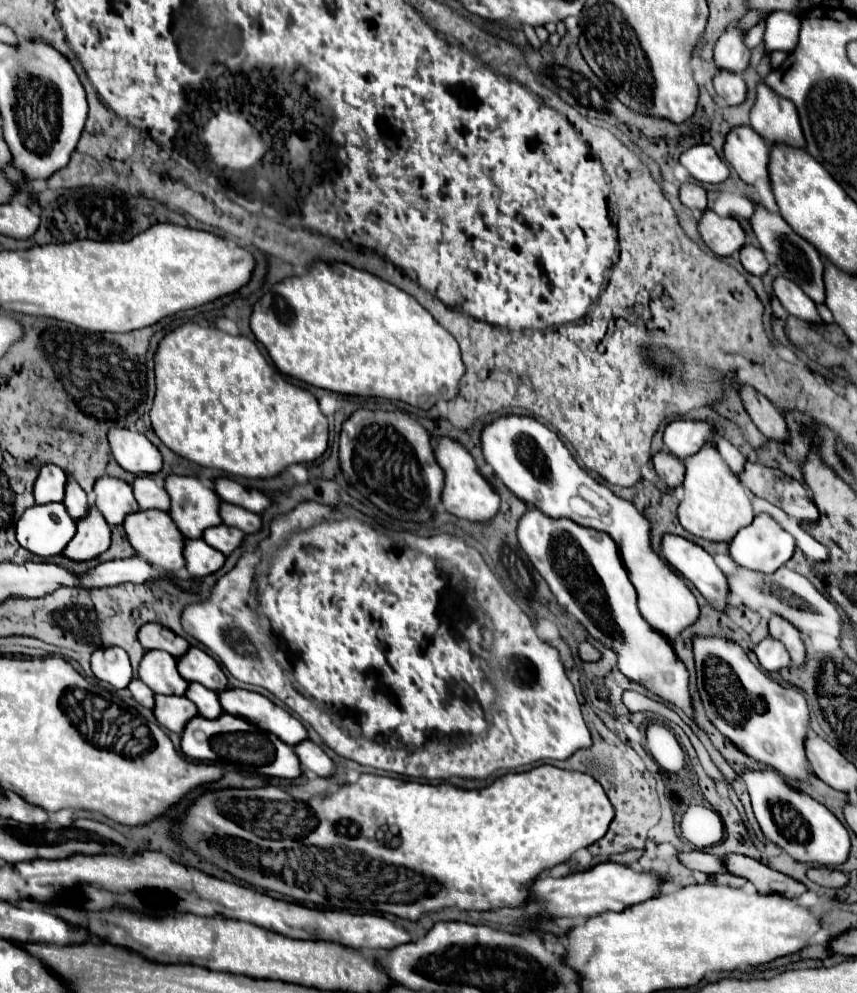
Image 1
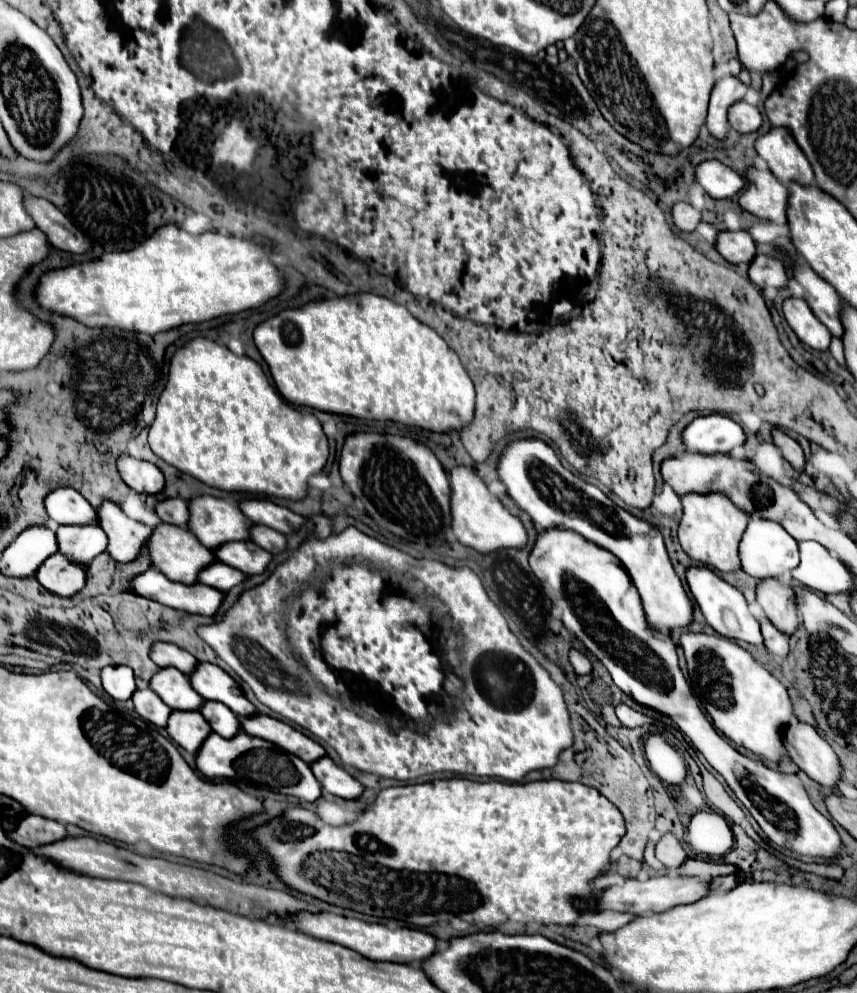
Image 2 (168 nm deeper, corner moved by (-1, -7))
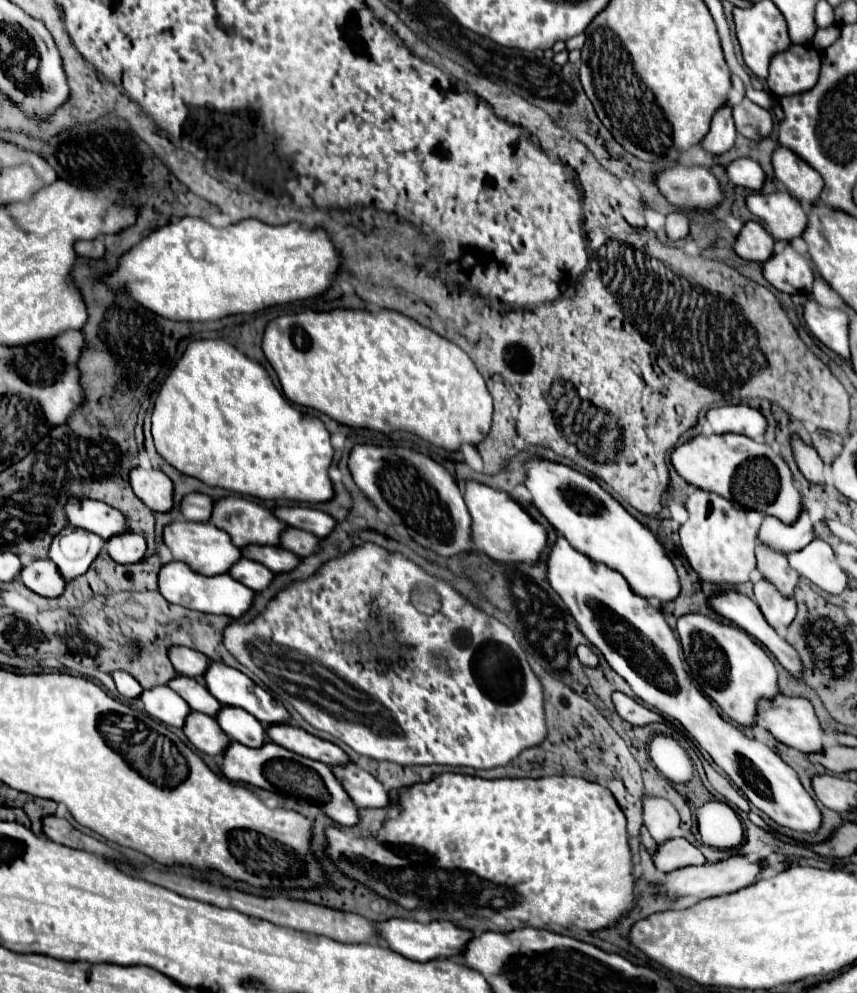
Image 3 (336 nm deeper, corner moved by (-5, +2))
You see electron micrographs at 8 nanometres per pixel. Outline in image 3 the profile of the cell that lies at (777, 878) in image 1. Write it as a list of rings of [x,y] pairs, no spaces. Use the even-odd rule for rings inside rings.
[[[674,837],[674,839],[664,841],[664,845],[658,845],[652,859],[654,859],[656,869],[660,869],[664,873],[670,873],[670,871],[676,871],[676,869],[688,867],[688,865],[706,863],[700,849],[694,847],[690,841],[686,841],[684,837]]]

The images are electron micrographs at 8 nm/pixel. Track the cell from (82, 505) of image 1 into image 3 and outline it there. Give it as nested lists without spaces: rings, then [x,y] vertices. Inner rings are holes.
[[[66,527],[58,537],[54,537],[48,559],[56,563],[64,581],[72,581],[82,575],[92,561],[98,557],[102,539],[84,529]]]

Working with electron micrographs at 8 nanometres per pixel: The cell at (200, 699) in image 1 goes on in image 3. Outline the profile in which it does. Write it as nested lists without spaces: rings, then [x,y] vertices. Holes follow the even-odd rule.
[[[226,705],[220,709],[216,721],[232,741],[248,745],[252,749],[258,749],[258,745],[264,745],[266,741],[266,731],[260,721],[256,721],[256,717],[252,717],[244,709]]]

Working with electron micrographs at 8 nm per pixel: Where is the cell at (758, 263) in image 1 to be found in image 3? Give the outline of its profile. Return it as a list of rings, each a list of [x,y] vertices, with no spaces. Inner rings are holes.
[[[790,243],[784,247],[782,253],[772,255],[764,263],[764,277],[782,293],[788,295],[812,293],[814,281],[812,265]]]

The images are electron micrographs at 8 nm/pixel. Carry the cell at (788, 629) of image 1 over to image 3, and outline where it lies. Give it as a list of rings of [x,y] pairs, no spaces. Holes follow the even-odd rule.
[[[758,543],[756,557],[758,557],[758,571],[762,573],[762,577],[772,581],[782,595],[790,597],[798,583],[798,573],[788,565],[786,555]]]

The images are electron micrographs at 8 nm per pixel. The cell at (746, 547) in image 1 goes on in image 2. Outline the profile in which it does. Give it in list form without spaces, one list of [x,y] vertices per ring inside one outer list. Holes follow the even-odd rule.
[[[766,518],[750,520],[742,540],[740,540],[740,564],[746,574],[756,580],[776,578],[782,572],[790,572],[798,566],[798,542],[778,524]]]

